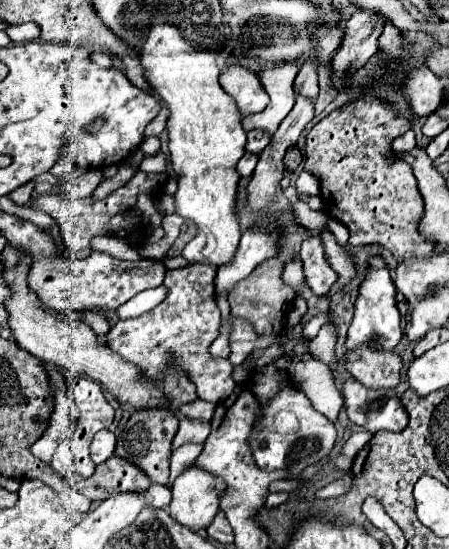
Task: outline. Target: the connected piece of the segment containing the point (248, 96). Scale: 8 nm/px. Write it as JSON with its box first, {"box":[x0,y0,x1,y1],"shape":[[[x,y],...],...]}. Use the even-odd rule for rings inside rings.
{"box":[219,65,269,115],"shape":[[[231,65],[221,73],[219,81],[221,87],[237,101],[241,115],[263,111],[263,107],[269,103],[269,97],[259,83],[259,77],[249,69]]]}

